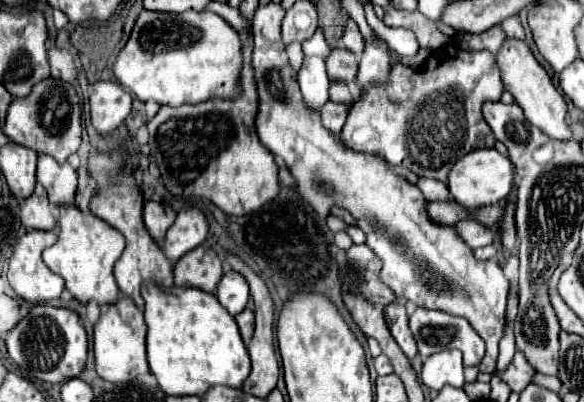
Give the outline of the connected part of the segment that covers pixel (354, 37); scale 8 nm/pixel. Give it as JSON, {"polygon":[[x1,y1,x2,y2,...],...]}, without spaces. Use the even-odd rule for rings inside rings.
{"polygon":[[349,19,347,33,341,37,341,45,345,49,349,49,351,53,355,53,355,55,361,55,363,53,363,35,361,35,359,27,355,25,355,21,351,21,351,19]]}

